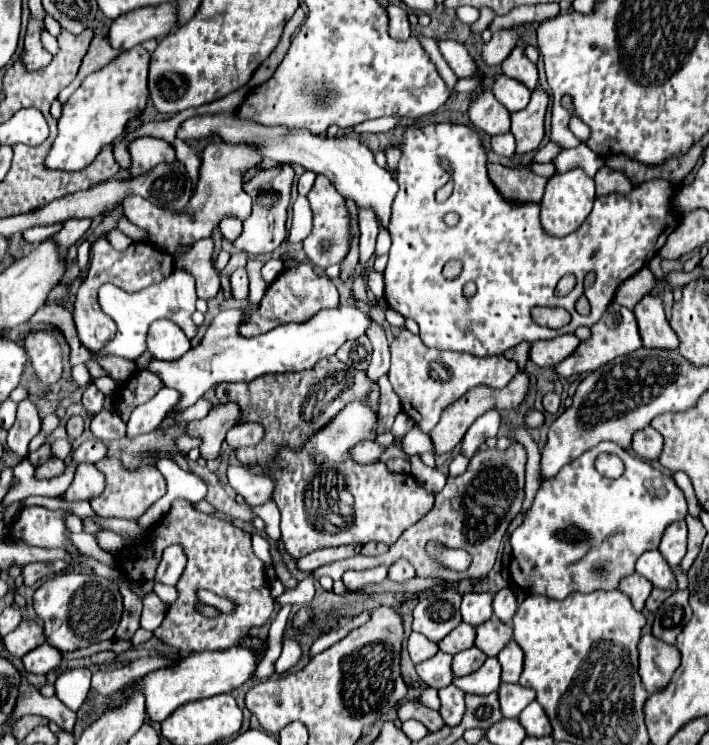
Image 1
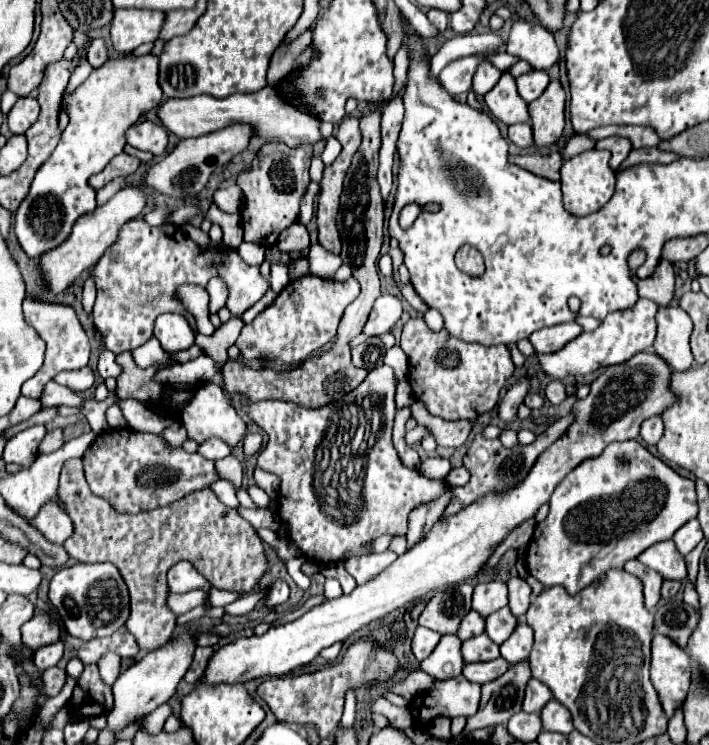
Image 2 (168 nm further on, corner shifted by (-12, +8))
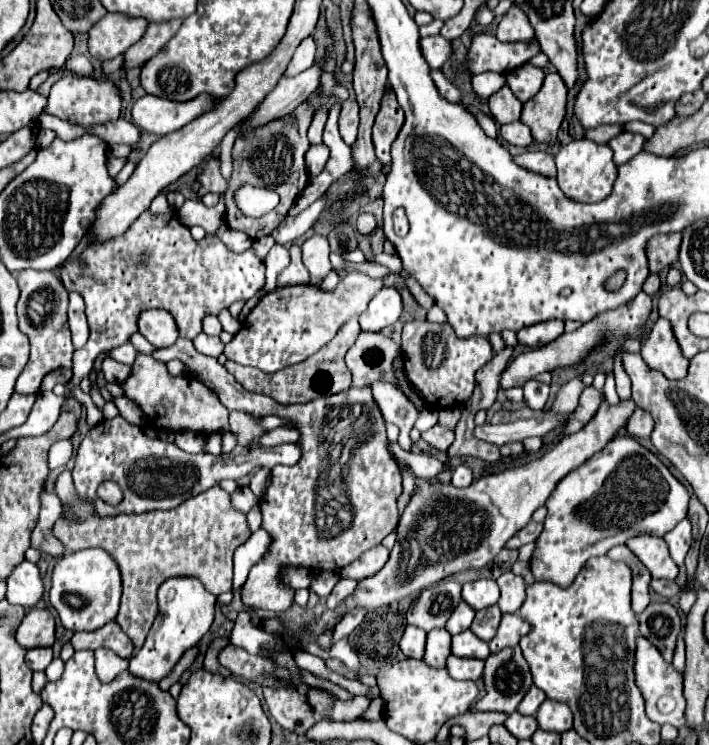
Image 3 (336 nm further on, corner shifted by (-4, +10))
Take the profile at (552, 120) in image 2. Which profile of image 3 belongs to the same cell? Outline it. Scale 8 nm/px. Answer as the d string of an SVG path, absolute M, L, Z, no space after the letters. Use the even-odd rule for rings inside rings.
M546 74L540 92L522 108L522 122L532 130L536 142L552 142L566 114L568 88L560 74Z

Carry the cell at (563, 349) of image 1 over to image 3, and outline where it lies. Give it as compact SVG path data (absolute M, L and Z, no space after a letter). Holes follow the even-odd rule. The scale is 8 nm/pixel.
M548 320L548 322L540 322L536 326L528 326L528 328L520 330L518 342L524 346L530 346L530 348L536 348L536 346L544 346L544 344L556 340L562 332L564 332L562 320Z

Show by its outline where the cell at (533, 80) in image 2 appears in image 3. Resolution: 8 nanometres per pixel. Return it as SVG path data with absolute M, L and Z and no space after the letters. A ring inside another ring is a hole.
M522 64L506 76L506 84L520 102L530 100L540 90L542 82L544 82L542 68L534 68L530 64Z

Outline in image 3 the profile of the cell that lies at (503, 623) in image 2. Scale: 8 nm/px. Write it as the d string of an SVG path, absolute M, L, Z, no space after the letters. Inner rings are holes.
M494 604L490 608L484 608L480 612L476 612L476 618L470 626L470 630L484 642L490 642L500 626L500 618L502 618L502 612L500 608Z

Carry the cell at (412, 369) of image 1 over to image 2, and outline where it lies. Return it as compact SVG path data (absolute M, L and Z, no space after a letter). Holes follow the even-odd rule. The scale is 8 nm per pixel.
M410 318L404 324L400 346L408 356L414 398L426 402L430 414L446 420L476 420L480 414L494 410L504 382L514 372L506 346L470 344L450 336L446 330L432 332L424 318Z

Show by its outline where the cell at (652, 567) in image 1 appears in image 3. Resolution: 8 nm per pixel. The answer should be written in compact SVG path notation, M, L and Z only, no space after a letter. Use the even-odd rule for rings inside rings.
M644 534L640 538L628 540L628 548L650 570L652 578L668 578L668 580L674 580L678 576L678 566L670 558L668 546L666 546L664 538Z

